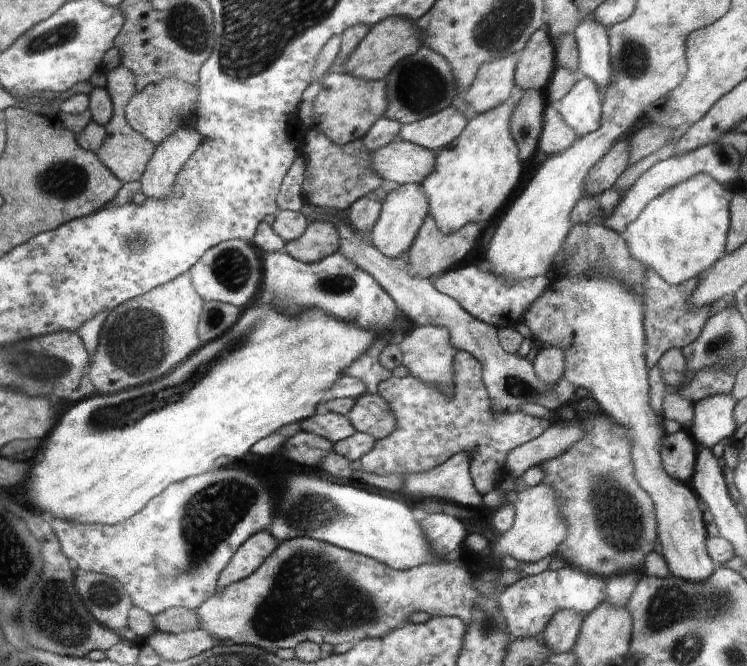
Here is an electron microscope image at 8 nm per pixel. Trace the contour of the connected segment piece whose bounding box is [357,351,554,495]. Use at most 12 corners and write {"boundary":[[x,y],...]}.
{"boundary":[[453,362],[453,393],[415,376],[378,394],[397,428],[359,458],[403,476],[470,454],[482,495],[553,420],[497,411],[483,364]]}

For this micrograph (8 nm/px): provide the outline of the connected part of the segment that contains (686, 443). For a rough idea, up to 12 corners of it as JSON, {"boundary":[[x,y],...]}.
{"boundary":[[686,430],[664,435],[662,459],[676,480],[690,483],[696,448]]}

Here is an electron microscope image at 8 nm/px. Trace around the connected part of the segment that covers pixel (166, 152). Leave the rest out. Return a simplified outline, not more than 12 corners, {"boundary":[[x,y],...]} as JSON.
{"boundary":[[195,127],[157,146],[141,178],[148,197],[173,193],[179,172],[200,148]]}

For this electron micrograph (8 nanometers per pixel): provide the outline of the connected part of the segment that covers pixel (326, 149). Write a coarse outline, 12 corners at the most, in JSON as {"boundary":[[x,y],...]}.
{"boundary":[[305,134],[301,196],[346,212],[382,184],[361,139]]}

